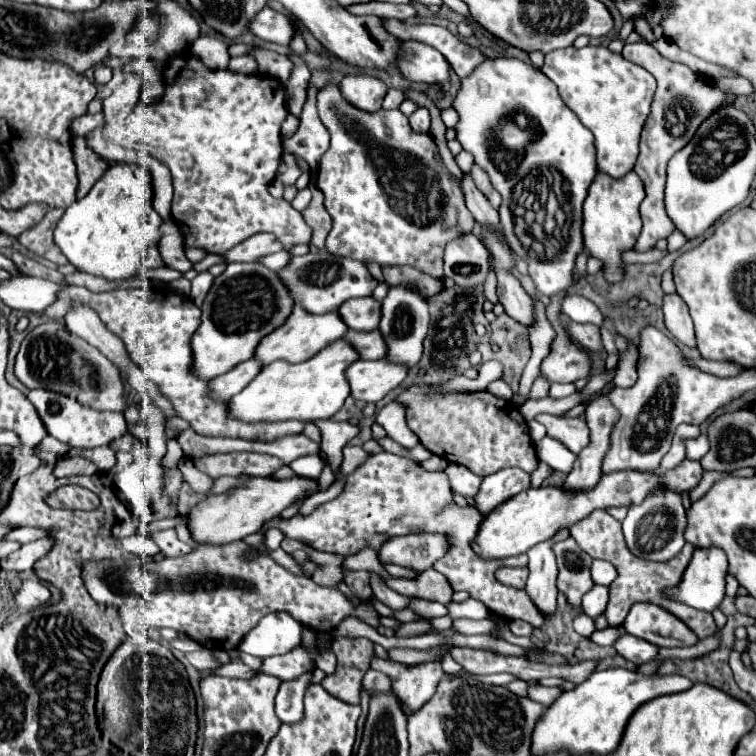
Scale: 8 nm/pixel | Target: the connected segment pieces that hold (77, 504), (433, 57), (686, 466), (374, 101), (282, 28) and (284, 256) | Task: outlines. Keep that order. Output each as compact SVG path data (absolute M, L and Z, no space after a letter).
M63 485L47 495L47 503L53 509L81 509L91 511L97 507L95 493L79 485Z
M403 41L403 57L399 61L399 71L409 81L431 85L447 81L451 65L445 55L435 51L435 47L423 45L419 41Z
M685 459L679 467L675 467L675 471L671 471L671 475L667 475L667 479L663 479L663 483L667 487L675 487L677 491L691 491L699 481L701 481L701 465L699 461L689 461Z
M347 75L343 77L341 85L339 85L343 97L357 109L361 111L379 111L383 97L387 93L385 83L381 83L379 79L373 77L355 77L355 75Z
M263 7L259 15L255 15L255 19L251 21L251 31L263 41L285 47L289 47L291 39L295 37L295 27L291 27L291 21L269 7Z
M279 251L279 253L265 255L265 257L257 259L257 261L259 261L261 265L265 265L265 267L269 267L269 269L277 271L279 267L283 267L283 263L287 263L287 259L289 259L289 253L287 253L287 251Z

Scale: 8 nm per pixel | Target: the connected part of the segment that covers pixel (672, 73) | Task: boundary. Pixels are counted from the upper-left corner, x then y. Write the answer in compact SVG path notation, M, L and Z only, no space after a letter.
M637 41L633 45L623 47L623 57L643 69L647 69L655 79L657 79L657 93L651 105L651 115L643 127L641 133L641 143L639 143L639 157L635 163L635 173L643 179L645 183L645 193L647 197L641 203L643 209L643 229L641 235L637 237L635 251L649 251L655 247L655 243L663 237L669 237L675 231L675 223L667 215L665 201L663 201L663 189L665 189L665 167L671 155L675 155L679 149L683 149L693 133L697 131L699 123L715 111L715 107L721 107L723 103L733 103L733 95L725 95L723 91L715 89L711 83L703 81L701 75L693 73L687 65L675 63L659 55L659 51L647 43L647 41Z

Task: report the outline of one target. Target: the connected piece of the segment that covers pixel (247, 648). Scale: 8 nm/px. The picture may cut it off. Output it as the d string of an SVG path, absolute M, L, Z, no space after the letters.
M269 613L241 641L239 649L259 659L283 655L301 643L301 623L289 613Z

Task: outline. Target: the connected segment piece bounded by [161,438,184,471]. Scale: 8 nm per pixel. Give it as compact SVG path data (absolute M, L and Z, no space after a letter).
M174 438L168 440L166 455L161 460L162 469L164 471L167 469L175 469L183 455L183 451L177 441Z

